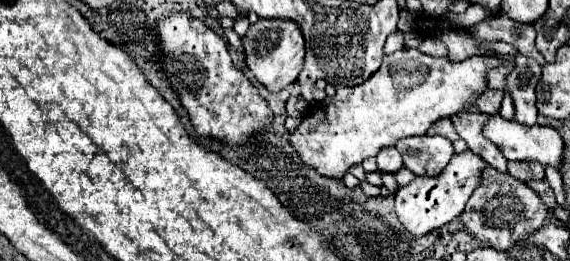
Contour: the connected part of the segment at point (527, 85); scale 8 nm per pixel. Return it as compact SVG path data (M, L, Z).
M519 53L515 57L515 67L507 75L505 93L511 95L515 105L515 119L525 125L537 123L537 109L535 109L535 85L541 77L541 67L535 59L525 57Z

